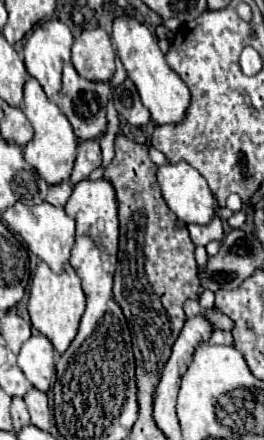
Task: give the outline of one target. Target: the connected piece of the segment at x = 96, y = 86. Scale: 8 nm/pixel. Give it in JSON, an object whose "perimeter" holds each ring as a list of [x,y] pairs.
{"perimeter":[[[65,64],[65,68],[62,70],[62,88],[59,96],[57,96],[57,106],[69,118],[73,132],[79,140],[95,140],[95,138],[103,136],[105,126],[107,126],[105,110],[107,110],[109,96],[111,96],[111,84],[109,82],[85,80],[77,74],[73,64]]]}

